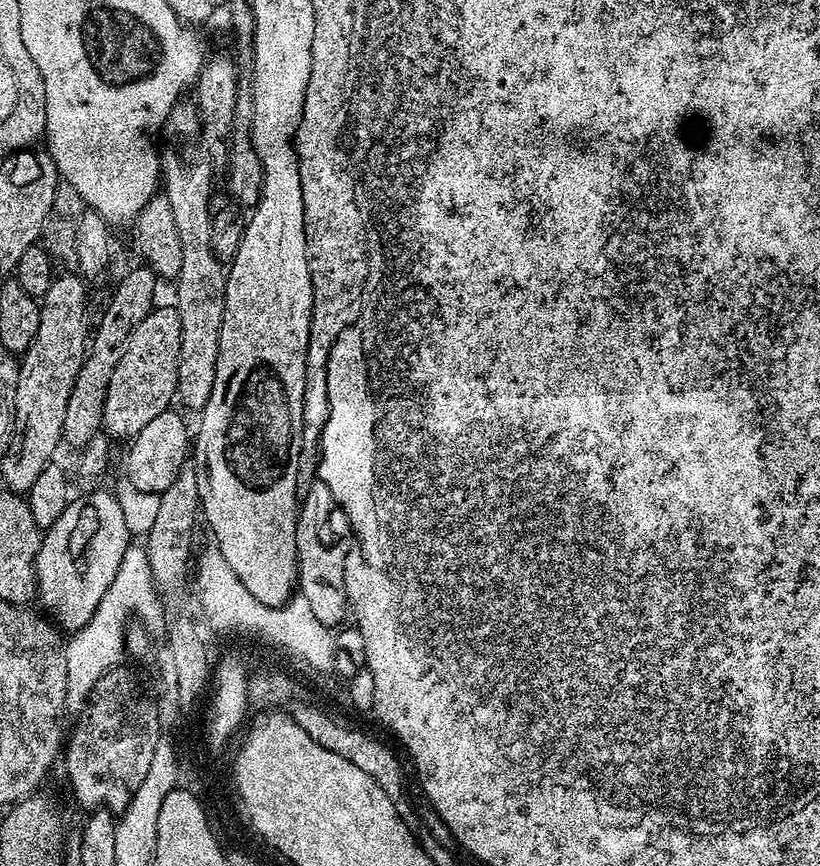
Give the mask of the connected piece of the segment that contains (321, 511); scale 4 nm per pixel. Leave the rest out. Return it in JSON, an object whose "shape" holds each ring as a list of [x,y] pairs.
{"shape":[[[308,500],[299,505],[296,518],[296,578],[299,595],[314,613],[314,618],[330,629],[335,629],[344,619],[349,619],[350,605],[346,590],[346,566],[350,563],[348,552],[332,541],[332,528],[328,519],[332,516],[333,505],[315,504]]]}

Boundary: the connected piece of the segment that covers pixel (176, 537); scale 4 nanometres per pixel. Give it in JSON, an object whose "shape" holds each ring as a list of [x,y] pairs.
{"shape":[[[190,462],[184,464],[182,470],[179,471],[178,477],[174,478],[173,485],[171,485],[168,490],[162,492],[159,497],[157,517],[154,520],[154,525],[151,526],[151,530],[146,534],[144,547],[148,551],[152,580],[157,586],[157,591],[160,592],[163,597],[168,598],[168,596],[170,596],[174,598],[184,590],[186,572],[188,570],[189,573],[192,564],[192,561],[190,562],[190,556],[192,554],[196,520],[198,524],[200,516],[200,495],[198,494],[198,480],[195,465]]]}

